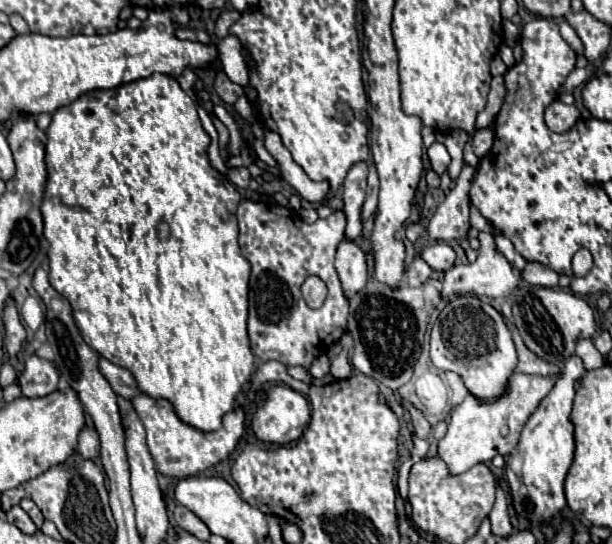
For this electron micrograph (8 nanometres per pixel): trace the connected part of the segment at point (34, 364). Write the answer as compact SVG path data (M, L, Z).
M32 355L26 361L26 369L18 375L18 385L24 397L46 397L56 391L58 373L50 361Z

